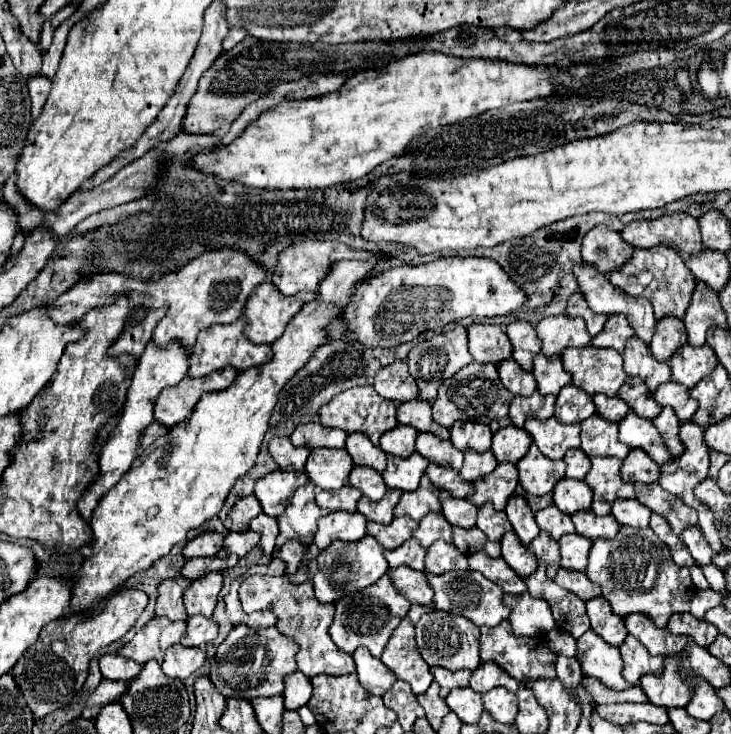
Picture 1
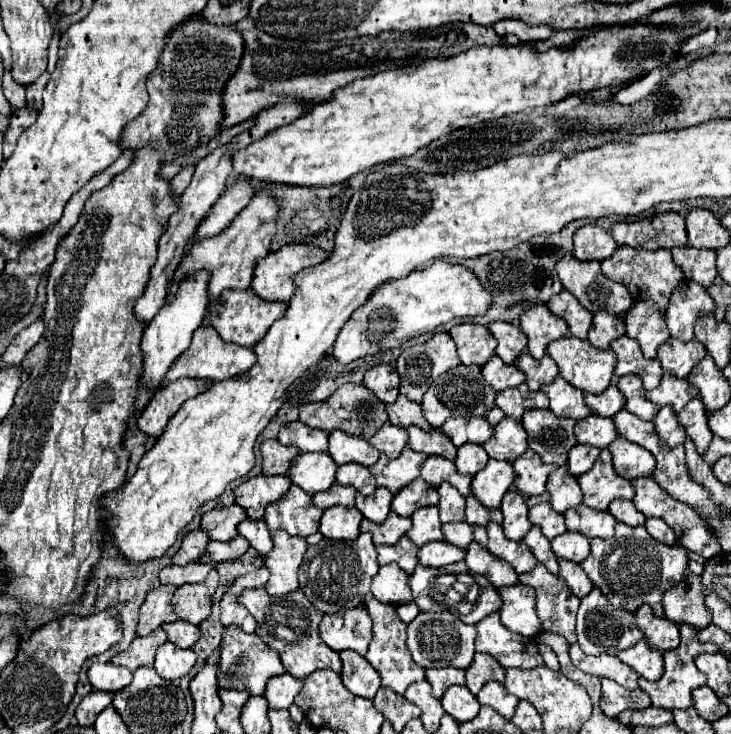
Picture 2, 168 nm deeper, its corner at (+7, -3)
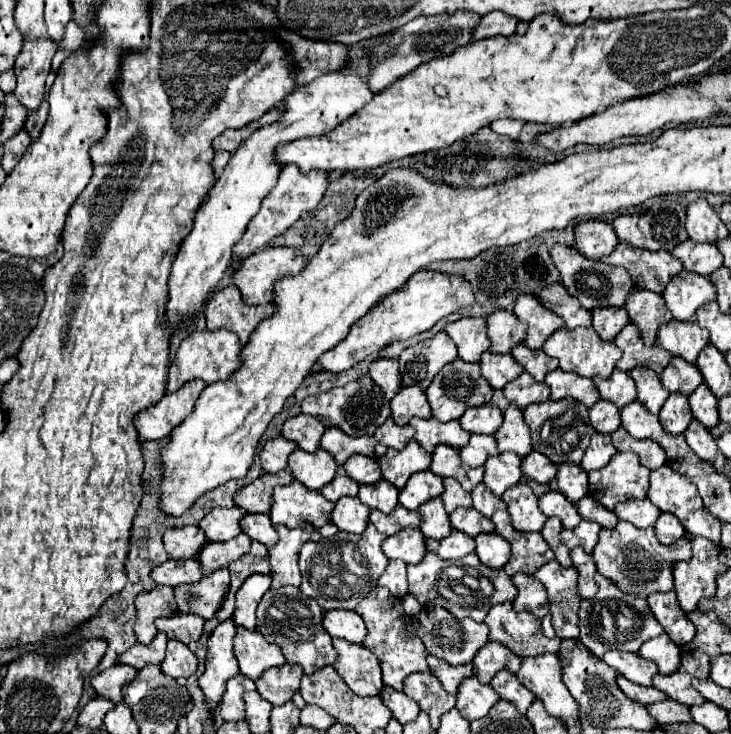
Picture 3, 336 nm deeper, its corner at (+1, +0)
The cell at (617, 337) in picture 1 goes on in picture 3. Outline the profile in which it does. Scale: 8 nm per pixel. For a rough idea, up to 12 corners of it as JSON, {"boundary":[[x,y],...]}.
{"boundary":[[624,307],[592,311],[592,327],[612,341],[628,323]]}

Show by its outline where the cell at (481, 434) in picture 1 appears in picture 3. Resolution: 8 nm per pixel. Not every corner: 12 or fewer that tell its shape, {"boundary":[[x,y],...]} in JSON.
{"boundary":[[492,403],[466,411],[460,425],[468,433],[496,433],[502,411]]}

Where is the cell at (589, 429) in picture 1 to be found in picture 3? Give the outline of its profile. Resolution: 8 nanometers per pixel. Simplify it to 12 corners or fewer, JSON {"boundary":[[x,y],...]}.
{"boundary":[[600,399],[590,407],[598,433],[612,435],[620,427],[620,409]]}

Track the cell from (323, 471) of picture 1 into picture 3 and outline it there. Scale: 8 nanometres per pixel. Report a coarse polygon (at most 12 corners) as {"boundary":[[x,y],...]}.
{"boundary":[[296,449],[288,471],[312,491],[336,477],[336,459],[324,449]]}

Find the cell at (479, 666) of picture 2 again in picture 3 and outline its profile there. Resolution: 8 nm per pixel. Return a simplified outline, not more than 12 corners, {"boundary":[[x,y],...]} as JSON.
{"boundary":[[486,643],[474,657],[480,683],[500,671],[516,673],[520,659],[500,643]]}

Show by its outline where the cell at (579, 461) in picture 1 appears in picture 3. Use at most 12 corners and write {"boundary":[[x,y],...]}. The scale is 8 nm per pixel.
{"boundary":[[596,435],[582,457],[584,471],[602,469],[614,453],[610,435]]}

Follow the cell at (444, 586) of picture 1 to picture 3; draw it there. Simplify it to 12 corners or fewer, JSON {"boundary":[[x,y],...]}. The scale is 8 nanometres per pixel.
{"boundary":[[426,553],[408,567],[422,607],[484,621],[514,601],[504,569],[476,553],[458,561]]}

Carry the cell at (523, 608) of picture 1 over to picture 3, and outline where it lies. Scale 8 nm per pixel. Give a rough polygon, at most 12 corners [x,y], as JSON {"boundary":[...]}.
{"boundary":[[532,575],[512,577],[514,611],[548,615],[546,589]]}

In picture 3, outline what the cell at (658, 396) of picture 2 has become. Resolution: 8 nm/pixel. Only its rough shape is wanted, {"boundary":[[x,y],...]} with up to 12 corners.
{"boundary":[[672,357],[662,373],[664,389],[692,395],[702,383],[700,371]]}

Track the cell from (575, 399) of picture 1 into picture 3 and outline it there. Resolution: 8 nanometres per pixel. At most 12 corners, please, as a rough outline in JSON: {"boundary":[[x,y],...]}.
{"boundary":[[560,369],[546,375],[550,399],[592,407],[600,399],[592,379]]}

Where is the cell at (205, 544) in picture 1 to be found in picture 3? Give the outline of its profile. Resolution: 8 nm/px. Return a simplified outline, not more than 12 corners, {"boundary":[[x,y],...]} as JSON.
{"boundary":[[198,525],[164,533],[172,559],[192,559],[206,543]]}

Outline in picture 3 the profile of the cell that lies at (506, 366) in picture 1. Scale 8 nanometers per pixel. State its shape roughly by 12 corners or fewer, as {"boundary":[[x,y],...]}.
{"boundary":[[488,351],[480,373],[494,389],[516,379],[524,367],[512,355]]}

